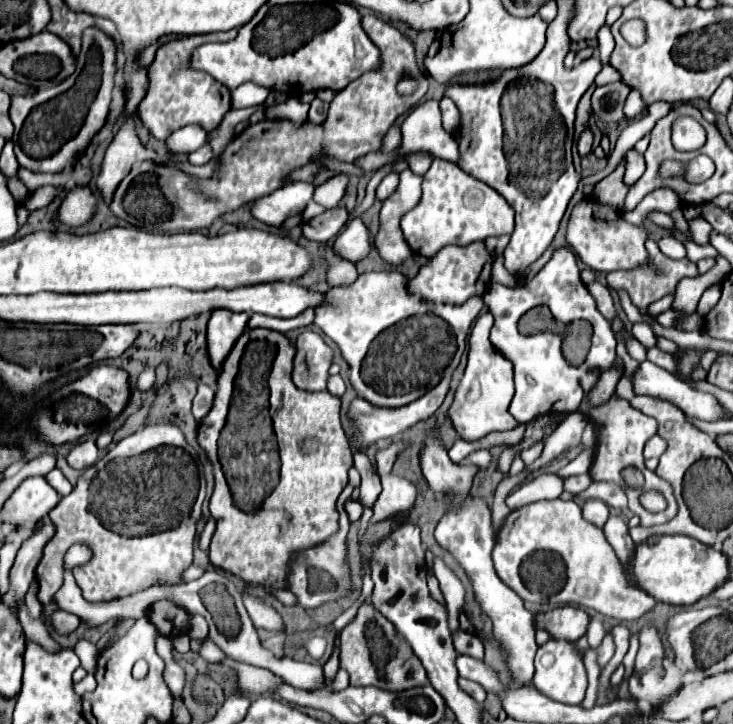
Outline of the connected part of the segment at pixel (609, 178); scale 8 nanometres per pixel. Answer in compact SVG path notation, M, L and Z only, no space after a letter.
M622 157L622 161L618 163L618 167L606 175L596 187L594 187L594 199L602 205L608 205L616 211L622 211L624 209L624 199L626 199L626 193L628 193L628 185L622 181L624 177L624 167L626 167L626 159Z

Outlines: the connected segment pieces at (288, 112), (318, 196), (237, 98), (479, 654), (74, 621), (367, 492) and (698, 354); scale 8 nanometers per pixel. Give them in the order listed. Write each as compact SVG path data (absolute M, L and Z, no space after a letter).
M288 95L282 103L266 107L264 115L266 115L266 119L288 119L300 127L300 123L308 121L308 109L310 109L310 105L300 101L300 97Z
M338 175L338 177L334 177L334 179L330 179L330 181L322 183L322 185L318 185L316 191L314 191L314 201L320 203L326 209L336 207L340 203L344 191L346 191L346 183L348 183L346 175Z
M244 83L231 91L231 107L235 109L264 103L270 91L256 83Z
M456 631L454 635L454 647L460 655L468 655L468 657L474 657L474 659L484 659L484 645L478 637L474 635L468 635L464 631Z
M56 609L52 613L52 625L54 625L56 633L66 635L66 633L74 631L80 625L80 619L74 617L74 615L70 615L70 613L66 613L66 611L62 611L62 609Z
M358 451L354 453L354 467L358 469L360 477L362 477L362 485L360 485L360 503L364 507L372 507L374 501L378 499L382 487L380 487L380 477L376 473L376 469L372 467L372 463L368 461L368 457Z
M688 347L688 349L680 349L678 353L674 353L674 361L676 361L676 373L682 377L682 379L690 379L690 373L696 365L700 365L700 359L706 351L704 349L694 349L694 347Z

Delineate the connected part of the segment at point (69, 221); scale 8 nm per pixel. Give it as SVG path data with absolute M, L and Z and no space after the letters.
M82 185L76 189L78 191L66 191L58 207L58 221L68 227L86 225L96 215L96 197L88 189L82 189Z

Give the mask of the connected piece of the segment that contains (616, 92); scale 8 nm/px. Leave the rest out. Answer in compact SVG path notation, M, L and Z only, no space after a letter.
M616 81L616 83L608 83L604 87L596 87L592 93L592 109L594 113L606 123L606 125L616 125L624 119L622 107L624 101L628 97L630 89Z

